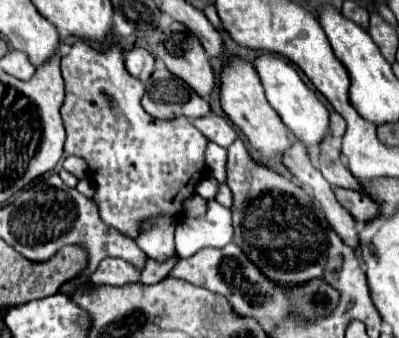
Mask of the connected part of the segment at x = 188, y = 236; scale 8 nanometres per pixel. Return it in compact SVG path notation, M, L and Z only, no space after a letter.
M215 199L207 201L207 211L197 219L181 219L175 231L175 249L179 257L191 257L203 247L225 247L231 243L231 211Z

